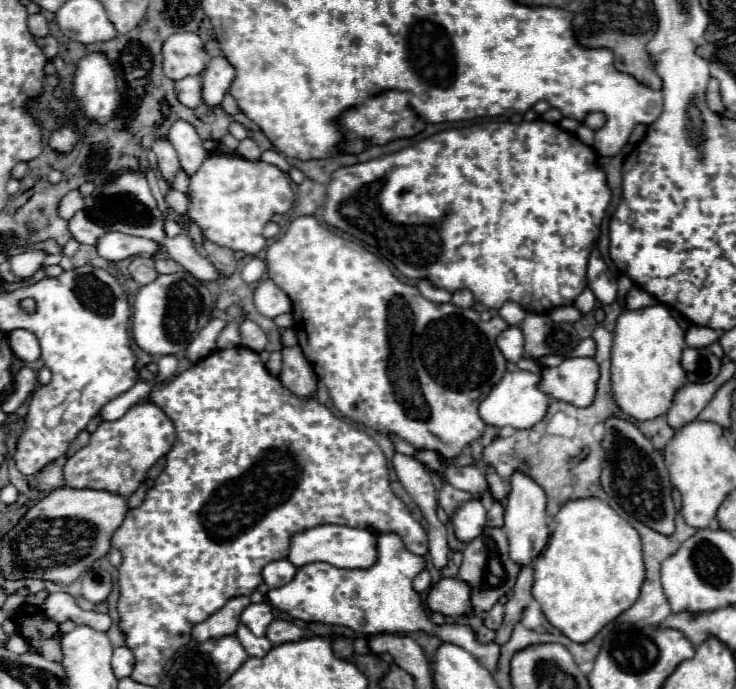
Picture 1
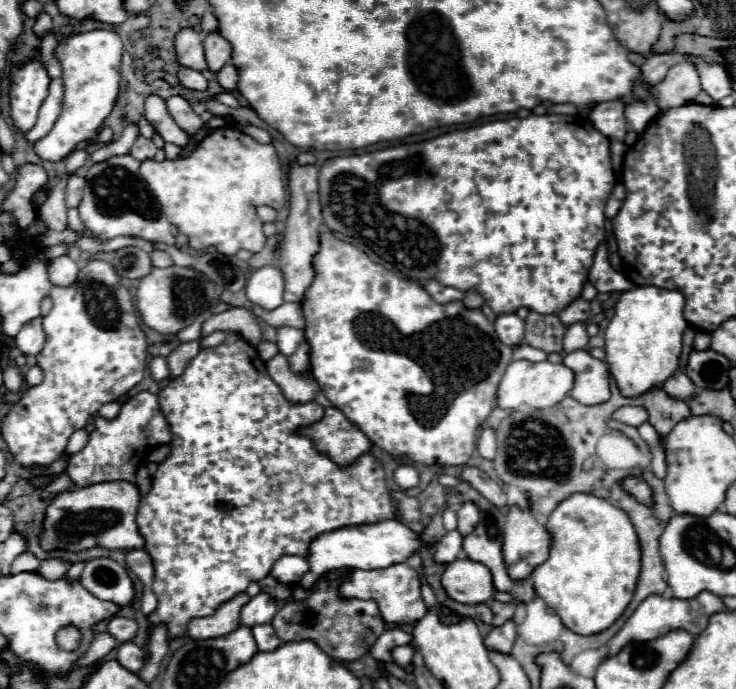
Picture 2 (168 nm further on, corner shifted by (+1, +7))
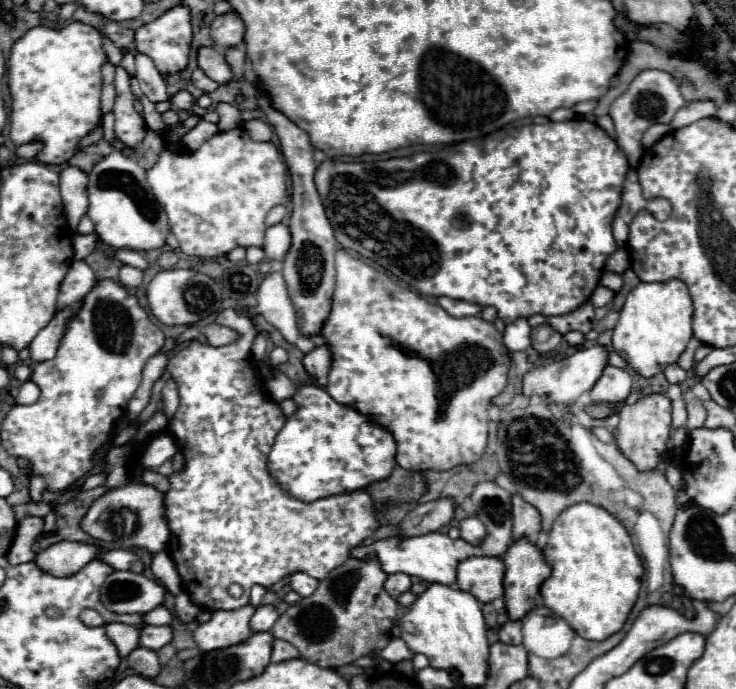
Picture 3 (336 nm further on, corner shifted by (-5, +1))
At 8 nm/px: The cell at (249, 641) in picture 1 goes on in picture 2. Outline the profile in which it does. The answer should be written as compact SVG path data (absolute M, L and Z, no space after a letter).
M271 624L253 626L253 636L255 636L255 640L257 640L259 650L275 650L275 648L281 646L281 640L275 636Z

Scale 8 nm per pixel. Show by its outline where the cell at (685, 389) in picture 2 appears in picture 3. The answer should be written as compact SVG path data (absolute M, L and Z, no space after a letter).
M677 364L675 366L667 366L663 370L663 374L665 374L669 384L685 384L687 382L687 372L683 368L679 368Z

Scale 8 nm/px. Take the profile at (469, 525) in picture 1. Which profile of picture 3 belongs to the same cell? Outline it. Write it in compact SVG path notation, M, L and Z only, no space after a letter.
M469 516L469 518L461 520L459 530L461 530L461 538L471 542L473 546L479 546L483 536L485 536L485 526L477 516Z

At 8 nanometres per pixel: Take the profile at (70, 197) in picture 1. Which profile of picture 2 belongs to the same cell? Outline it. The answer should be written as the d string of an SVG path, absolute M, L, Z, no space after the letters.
M71 174L67 178L67 186L65 186L65 202L67 202L67 208L79 206L81 198L83 198L83 188L85 188L85 178L81 178L77 174Z

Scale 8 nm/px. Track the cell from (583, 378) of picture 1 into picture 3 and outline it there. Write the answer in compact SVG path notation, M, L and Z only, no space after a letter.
M605 366L601 378L595 382L589 396L593 402L621 404L629 396L631 384L633 384L633 380L631 380L631 374L627 370Z

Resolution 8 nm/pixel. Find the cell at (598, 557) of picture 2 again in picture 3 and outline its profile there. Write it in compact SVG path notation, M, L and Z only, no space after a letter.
M589 502L573 504L555 520L543 552L547 562L551 564L551 576L541 586L543 604L559 614L585 640L605 640L611 634L619 632L639 596L643 576L643 562L639 562L639 554L635 552L631 534L627 532L623 522L601 506Z

